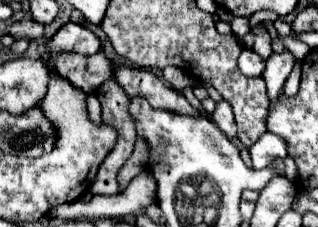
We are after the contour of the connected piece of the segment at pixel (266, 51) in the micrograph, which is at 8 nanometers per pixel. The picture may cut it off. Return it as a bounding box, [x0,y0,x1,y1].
[252,24,272,60]

